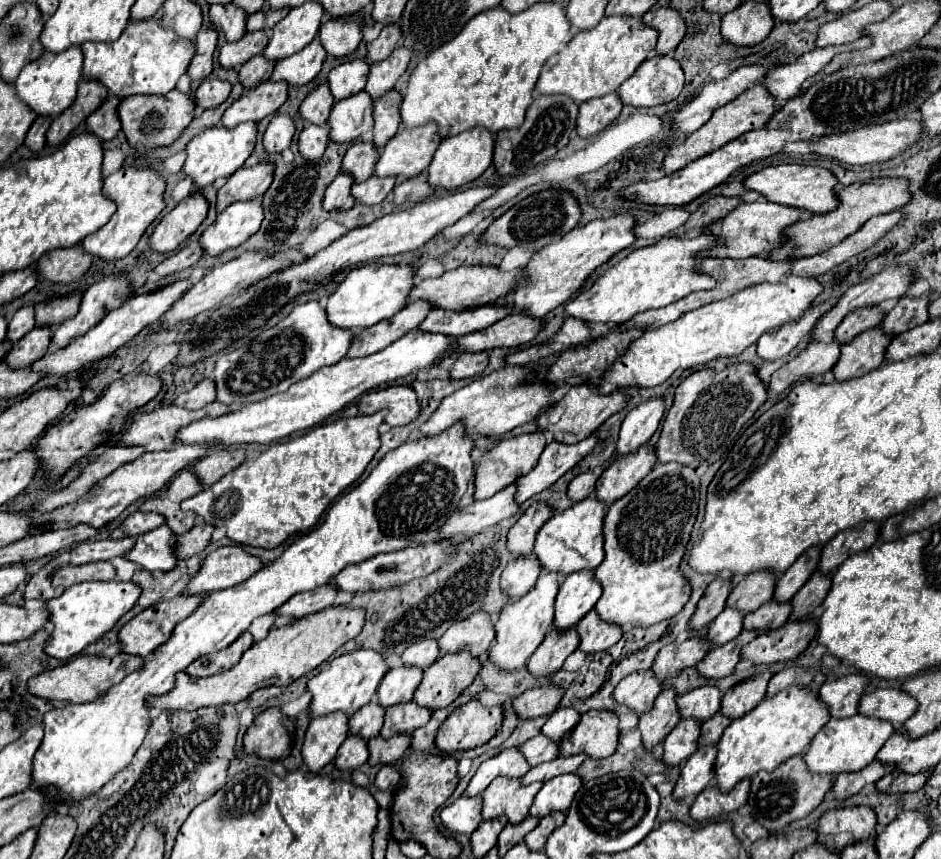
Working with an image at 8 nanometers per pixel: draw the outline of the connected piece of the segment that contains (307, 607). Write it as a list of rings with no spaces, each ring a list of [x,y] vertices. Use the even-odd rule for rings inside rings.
[[[325,583],[325,587],[317,587],[313,591],[305,591],[301,595],[293,595],[293,599],[289,599],[289,603],[285,603],[285,607],[277,609],[277,615],[289,615],[289,617],[305,617],[309,613],[317,613],[321,609],[327,609],[335,603],[337,597],[337,587],[333,587],[333,583]]]

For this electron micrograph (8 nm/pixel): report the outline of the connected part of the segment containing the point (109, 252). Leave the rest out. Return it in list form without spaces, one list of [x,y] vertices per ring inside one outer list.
[[[127,167],[127,169],[119,169],[113,175],[109,175],[103,181],[103,195],[109,195],[109,199],[115,201],[117,211],[107,221],[107,225],[103,225],[97,233],[89,235],[81,243],[81,247],[87,253],[91,253],[103,261],[117,261],[117,259],[127,257],[135,249],[135,245],[141,239],[141,235],[145,233],[145,229],[165,209],[163,191],[165,191],[165,181],[149,169]]]

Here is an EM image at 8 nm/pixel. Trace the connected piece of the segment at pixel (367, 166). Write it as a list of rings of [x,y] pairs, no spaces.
[[[371,141],[355,143],[347,149],[341,171],[349,173],[357,183],[361,183],[361,181],[365,181],[373,175],[377,157],[379,157],[379,153],[377,153],[377,149],[373,147]]]

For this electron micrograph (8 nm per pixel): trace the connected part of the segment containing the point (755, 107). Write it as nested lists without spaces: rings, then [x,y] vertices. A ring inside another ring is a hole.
[[[763,85],[751,87],[749,91],[745,91],[745,95],[739,95],[737,99],[733,99],[733,103],[727,103],[725,107],[719,107],[717,111],[713,111],[713,117],[695,133],[687,135],[683,143],[677,143],[671,147],[671,151],[667,153],[667,161],[663,161],[663,169],[665,173],[675,173],[677,169],[689,165],[691,161],[713,153],[715,149],[723,147],[725,143],[737,139],[739,135],[753,131],[753,129],[761,129],[769,123],[769,119],[775,115],[777,107],[775,107],[775,97],[769,95],[769,91]]]

